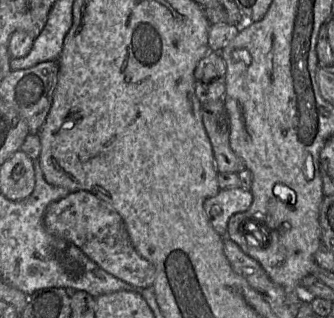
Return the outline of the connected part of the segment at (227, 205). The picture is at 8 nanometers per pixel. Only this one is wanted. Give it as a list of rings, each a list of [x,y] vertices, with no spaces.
[[[241,187],[220,189],[219,192],[204,201],[204,212],[213,229],[226,237],[230,217],[246,211],[253,200],[250,190]]]

